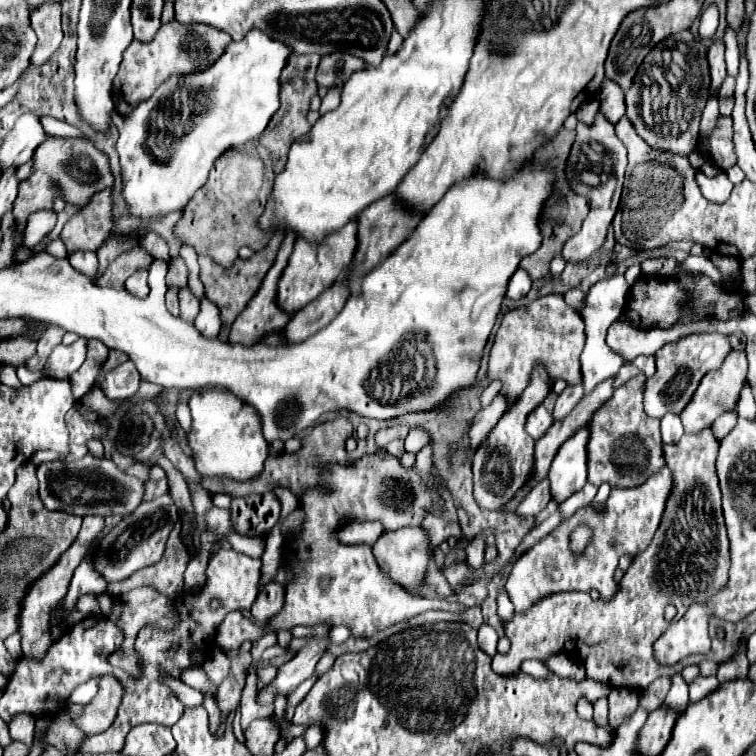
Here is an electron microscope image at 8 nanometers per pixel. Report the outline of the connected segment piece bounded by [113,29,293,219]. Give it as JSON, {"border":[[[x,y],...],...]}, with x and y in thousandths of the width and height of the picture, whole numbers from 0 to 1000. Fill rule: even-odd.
{"border":[[[332,38],[321,54],[306,57],[300,67],[287,78],[287,83],[276,91],[218,107],[194,134],[184,136],[165,155],[152,147],[149,163],[157,173],[155,200],[160,208],[163,237],[160,258],[168,269],[168,279],[184,290],[202,290],[242,276],[255,255],[271,245],[284,210],[298,197],[337,184],[353,168],[358,152],[369,144],[369,99],[385,70],[388,67],[380,60],[356,52],[343,38]],[[194,181],[210,181],[210,197],[218,202],[218,213],[208,213],[202,208],[202,202],[194,197]]]}

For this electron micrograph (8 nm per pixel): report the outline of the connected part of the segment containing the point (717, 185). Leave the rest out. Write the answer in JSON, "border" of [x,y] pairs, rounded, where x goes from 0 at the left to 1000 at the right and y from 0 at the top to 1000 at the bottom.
{"border":[[[922,224],[919,237],[922,237],[922,245],[925,245],[930,261],[938,263],[940,269],[956,269],[956,266],[964,261],[967,250],[970,250],[970,242],[962,237],[962,231],[948,231],[948,234],[938,237],[938,234],[933,234],[933,231]]]}

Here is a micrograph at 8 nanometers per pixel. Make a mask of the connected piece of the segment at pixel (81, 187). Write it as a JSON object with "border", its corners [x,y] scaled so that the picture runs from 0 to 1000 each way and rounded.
{"border":[[[62,179],[54,194],[44,205],[44,229],[25,242],[25,258],[17,269],[20,287],[20,327],[30,324],[30,306],[41,282],[54,276],[70,276],[70,266],[78,261],[86,269],[110,271],[120,255],[149,245],[149,231],[144,224],[142,205],[126,197],[123,187],[115,181],[75,181]]]}

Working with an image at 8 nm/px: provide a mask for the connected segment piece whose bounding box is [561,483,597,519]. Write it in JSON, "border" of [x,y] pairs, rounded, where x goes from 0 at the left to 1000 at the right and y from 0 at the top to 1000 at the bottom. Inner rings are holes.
{"border":[[[776,639],[769,649],[763,649],[761,655],[755,655],[755,657],[742,668],[745,687],[755,684],[755,681],[761,679],[761,673],[766,673],[766,671],[771,671],[771,668],[779,668],[779,665],[787,660],[787,655],[790,655],[790,644],[782,642],[782,639]]]}

